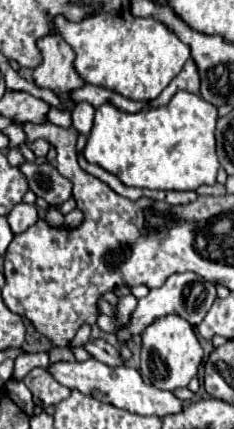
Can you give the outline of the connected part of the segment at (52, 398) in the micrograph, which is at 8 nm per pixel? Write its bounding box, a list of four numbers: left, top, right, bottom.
[24,369,70,409]

